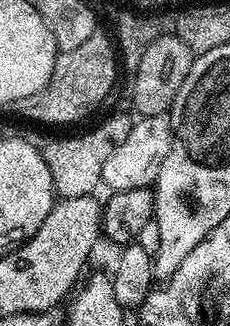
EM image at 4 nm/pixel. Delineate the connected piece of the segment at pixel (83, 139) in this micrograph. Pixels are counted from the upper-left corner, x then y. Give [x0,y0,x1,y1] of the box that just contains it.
[41,114,133,199]

